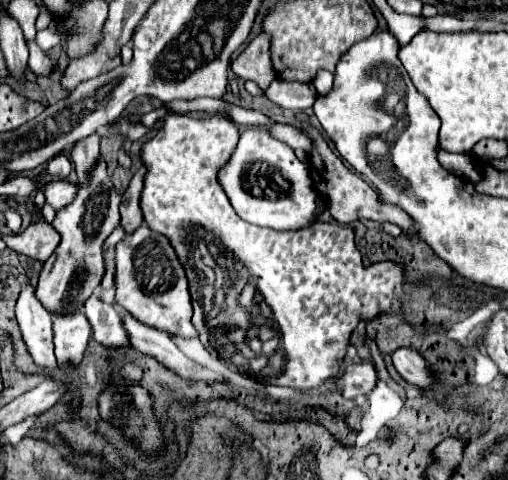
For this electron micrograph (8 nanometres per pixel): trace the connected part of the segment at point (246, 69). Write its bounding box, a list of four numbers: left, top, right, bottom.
[232,33,274,89]

